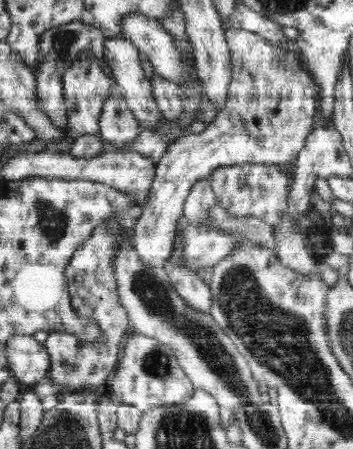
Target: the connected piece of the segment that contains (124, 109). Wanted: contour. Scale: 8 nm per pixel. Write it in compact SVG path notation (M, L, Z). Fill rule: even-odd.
M110 96L102 108L99 132L106 142L116 146L127 146L138 137L141 126L138 124L133 111L127 106L124 96Z

